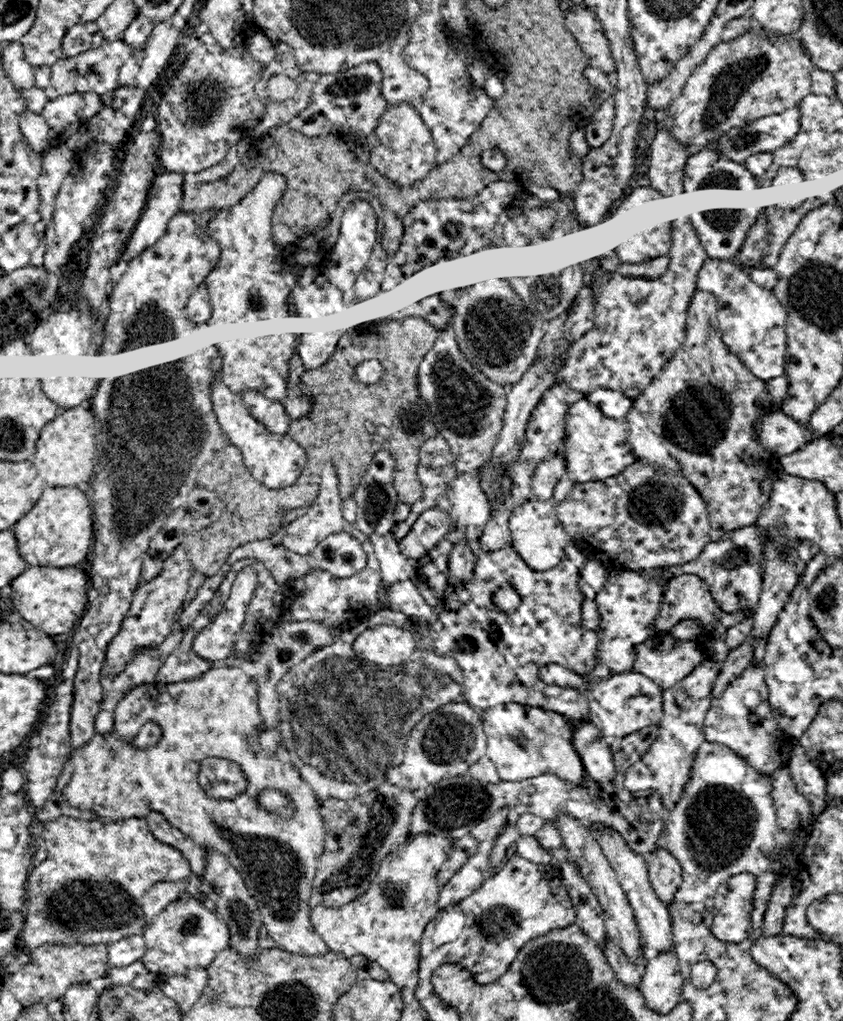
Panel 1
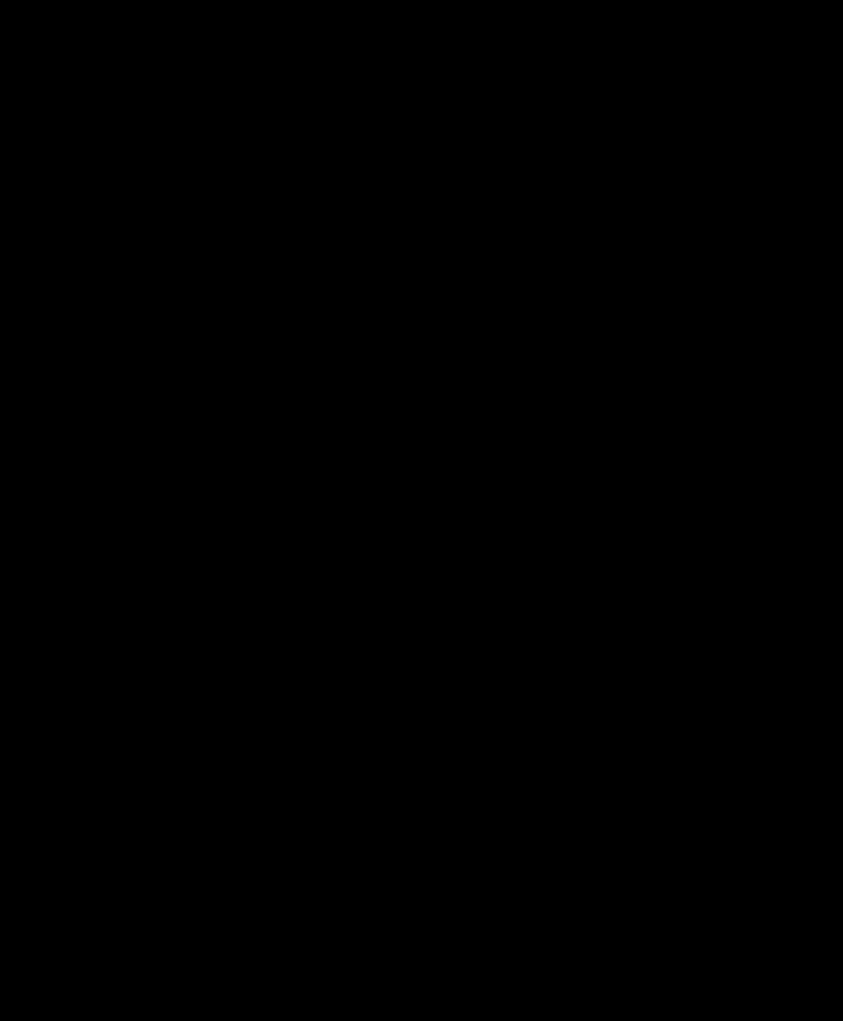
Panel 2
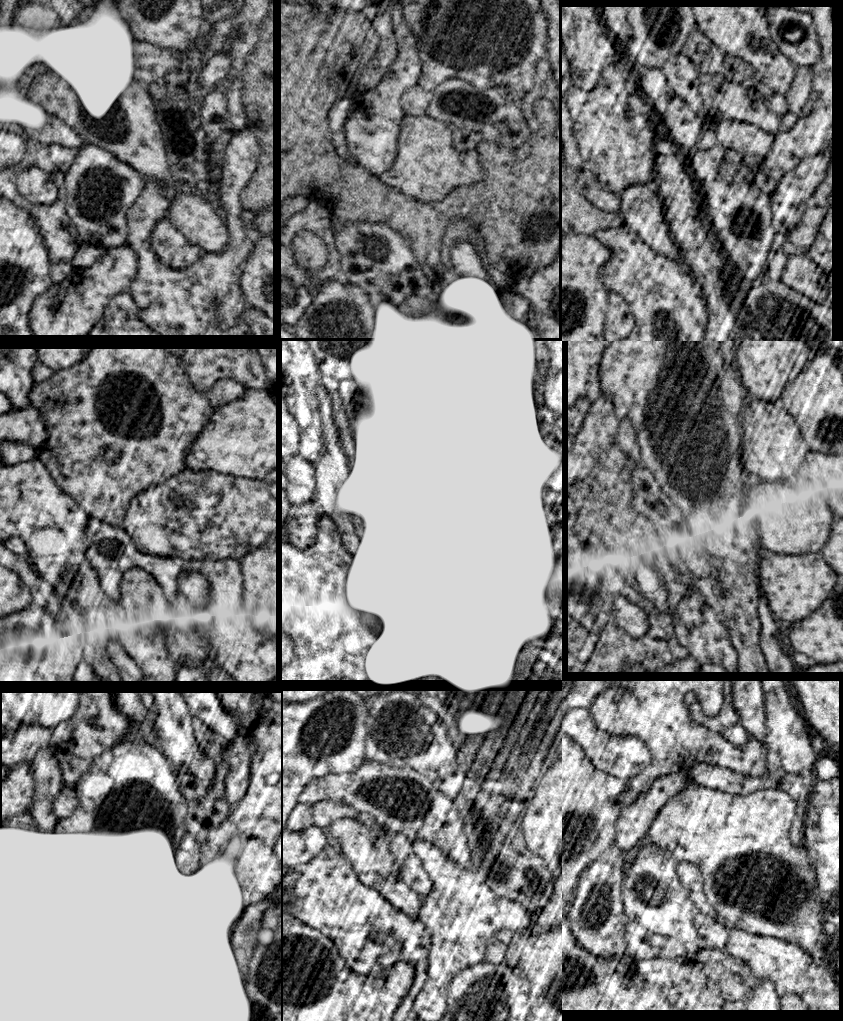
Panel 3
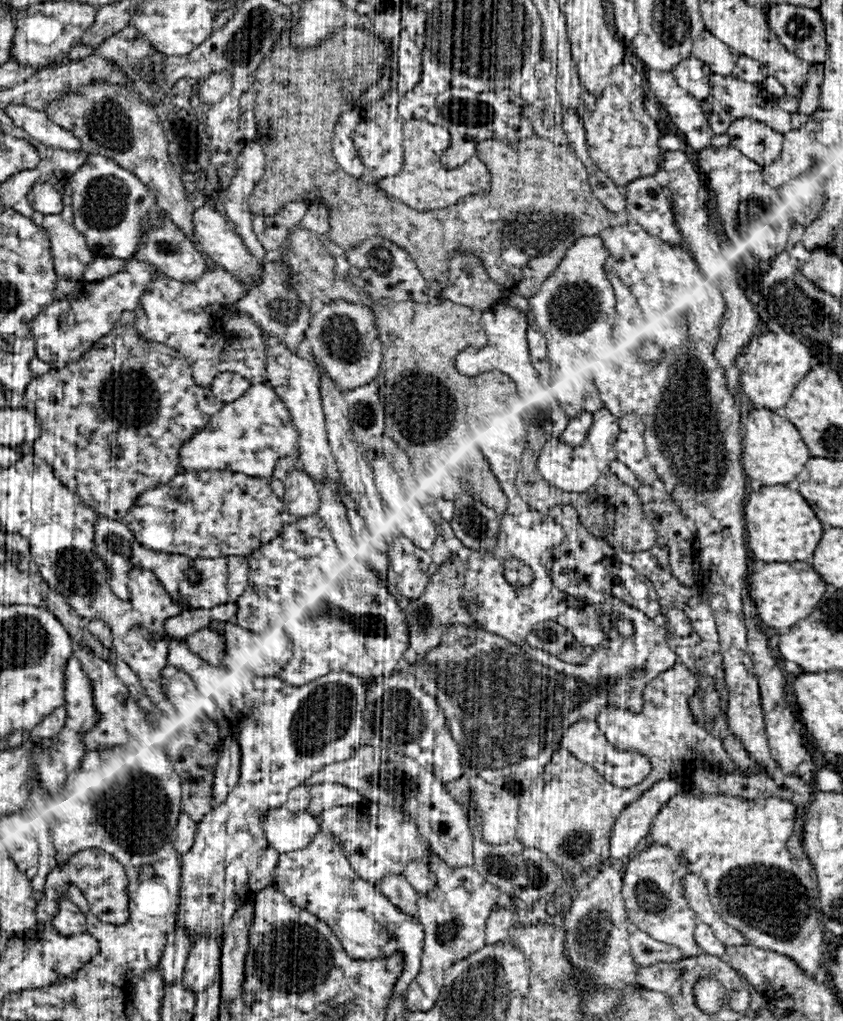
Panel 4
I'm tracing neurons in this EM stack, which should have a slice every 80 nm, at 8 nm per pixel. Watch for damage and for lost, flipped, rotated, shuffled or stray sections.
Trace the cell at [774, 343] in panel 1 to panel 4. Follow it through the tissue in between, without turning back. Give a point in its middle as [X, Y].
[64, 331]

